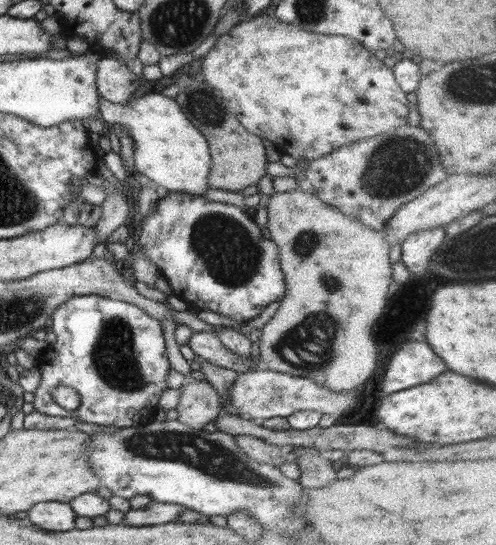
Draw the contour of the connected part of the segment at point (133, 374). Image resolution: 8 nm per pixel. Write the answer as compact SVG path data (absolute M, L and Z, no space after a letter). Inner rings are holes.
M84 295L74 296L68 299L68 301L60 304L60 306L56 308L56 311L52 313L48 329L56 334L56 343L50 345L49 350L44 351L36 358L37 365L40 367L40 375L42 375L42 378L36 392L34 393L34 401L32 401L33 409L36 409L38 413L51 415L52 417L70 416L76 418L76 420L80 422L107 426L115 425L117 428L120 426L128 427L137 424L147 424L150 419L153 418L153 413L157 408L160 396L168 389L166 377L168 372L171 370L165 351L165 338L162 332L162 327L160 326L160 321L154 319L154 317L150 317L150 315L148 315L148 313L146 313L143 309L136 307L136 305L132 305L132 303L118 301L100 295ZM62 385L64 385L64 387L72 387L72 389L74 389L74 391L78 391L78 395L80 395L80 405L78 408L74 409L74 411L68 411L67 409L60 407L60 405L54 401L54 398L52 398L52 392L50 391L52 391L54 387L62 387ZM147 409L150 410L149 418L144 420L138 419L138 416L145 413L144 411Z

